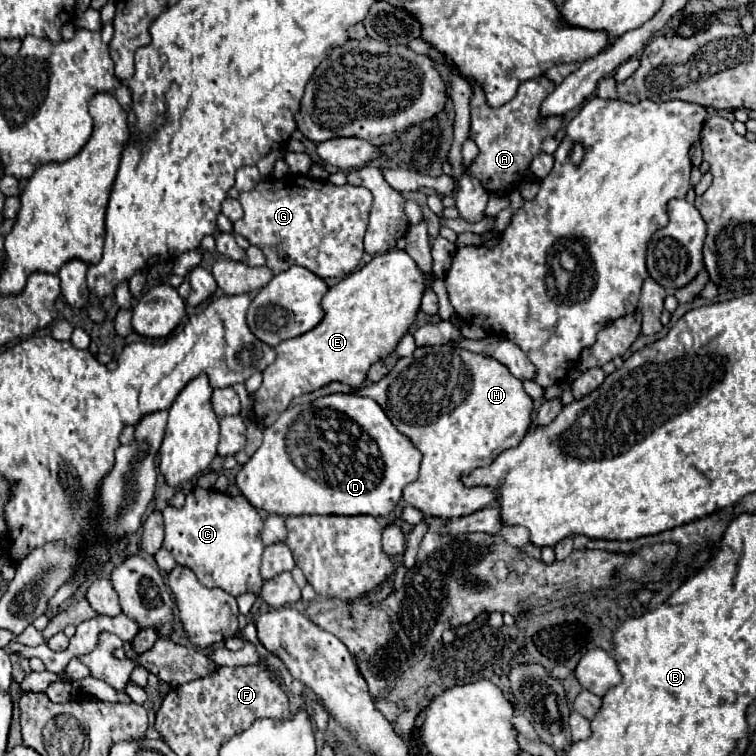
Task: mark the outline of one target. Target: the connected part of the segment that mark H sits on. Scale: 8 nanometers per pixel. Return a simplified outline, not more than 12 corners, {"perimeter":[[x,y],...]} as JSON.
{"perimeter":[[417,347],[375,399],[421,451],[403,503],[443,521],[497,501],[463,473],[517,447],[533,401],[505,365]]}

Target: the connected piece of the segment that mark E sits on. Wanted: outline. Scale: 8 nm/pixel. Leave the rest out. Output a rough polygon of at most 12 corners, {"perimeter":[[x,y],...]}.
{"perimeter":[[399,249],[321,299],[323,321],[275,347],[251,395],[273,425],[293,397],[357,389],[389,357],[425,281]]}

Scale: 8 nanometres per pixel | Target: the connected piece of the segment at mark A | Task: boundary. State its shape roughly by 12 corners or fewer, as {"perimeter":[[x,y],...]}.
{"perimeter":[[543,75],[497,109],[473,91],[469,167],[489,193],[527,179],[543,139],[563,125],[539,117],[555,85]]}

